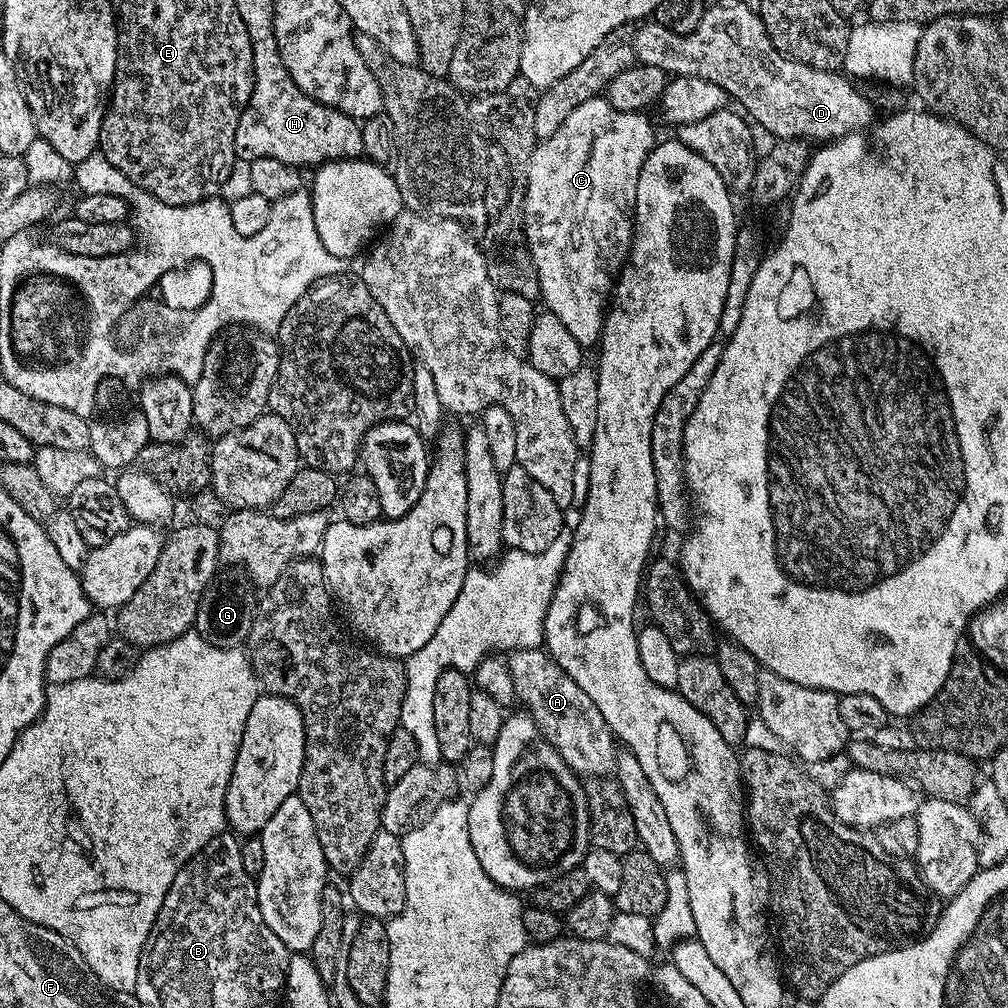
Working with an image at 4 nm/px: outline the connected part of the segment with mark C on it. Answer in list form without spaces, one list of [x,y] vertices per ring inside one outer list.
[[[597,98],[590,102],[582,102],[570,118],[548,140],[537,143],[534,154],[528,163],[528,185],[524,191],[524,233],[528,239],[528,249],[532,255],[533,266],[537,270],[538,286],[540,287],[539,299],[544,302],[543,307],[547,311],[558,316],[559,321],[573,334],[574,339],[584,350],[595,349],[600,342],[600,335],[604,329],[606,309],[610,303],[610,297],[614,292],[614,285],[620,275],[620,269],[624,267],[628,253],[632,250],[632,229],[634,227],[634,213],[636,211],[636,191],[638,190],[638,174],[642,174],[642,162],[652,152],[654,139],[652,140],[652,124],[647,120],[644,112],[623,112],[614,110],[607,98]]]

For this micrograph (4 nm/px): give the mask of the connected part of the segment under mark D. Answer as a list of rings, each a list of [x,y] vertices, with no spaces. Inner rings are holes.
[[[709,3],[705,7],[702,22],[698,22],[698,30],[685,36],[674,34],[666,30],[666,26],[655,22],[641,23],[636,30],[630,43],[639,63],[658,66],[673,77],[697,76],[722,86],[722,90],[728,93],[733,101],[737,100],[741,104],[739,107],[753,121],[756,119],[777,141],[796,139],[807,142],[831,142],[841,140],[843,136],[848,136],[852,132],[863,132],[873,123],[871,102],[863,100],[856,93],[856,88],[852,85],[855,83],[847,75],[840,72],[823,72],[783,56],[774,46],[774,42],[770,42],[770,34],[766,34],[766,26],[755,7],[747,8],[744,4]]]

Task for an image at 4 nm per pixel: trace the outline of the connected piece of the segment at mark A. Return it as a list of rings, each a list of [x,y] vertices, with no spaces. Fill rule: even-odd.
[[[517,648],[506,656],[510,676],[513,678],[515,699],[522,705],[523,711],[536,723],[536,731],[548,741],[548,745],[558,754],[562,754],[562,762],[570,766],[570,770],[581,778],[608,778],[616,771],[617,743],[614,741],[613,729],[608,728],[606,718],[602,718],[600,708],[590,702],[590,694],[574,682],[551,660],[547,651],[540,648]]]

